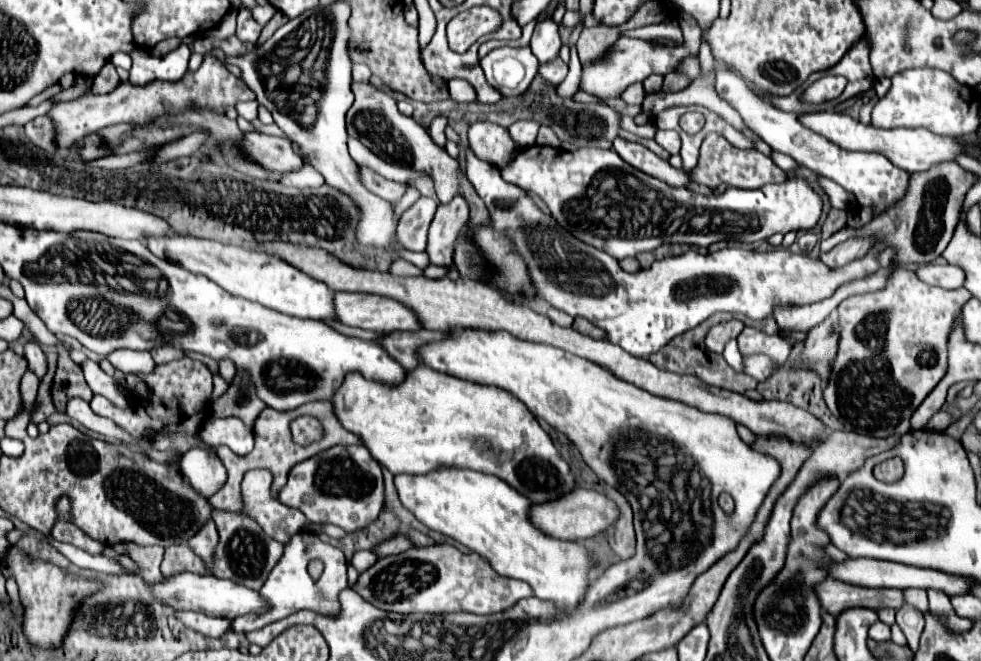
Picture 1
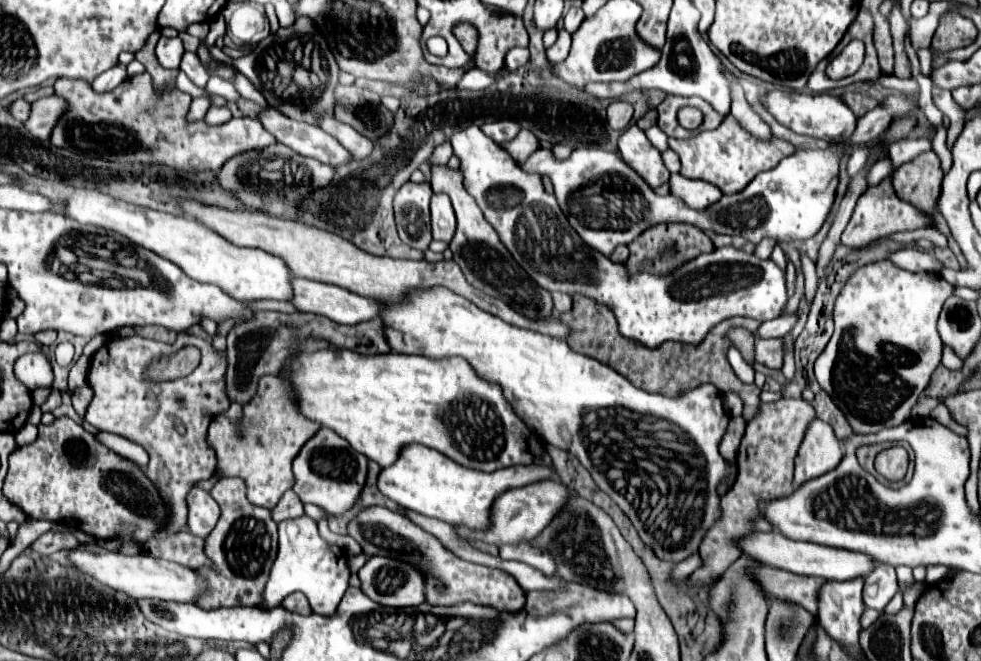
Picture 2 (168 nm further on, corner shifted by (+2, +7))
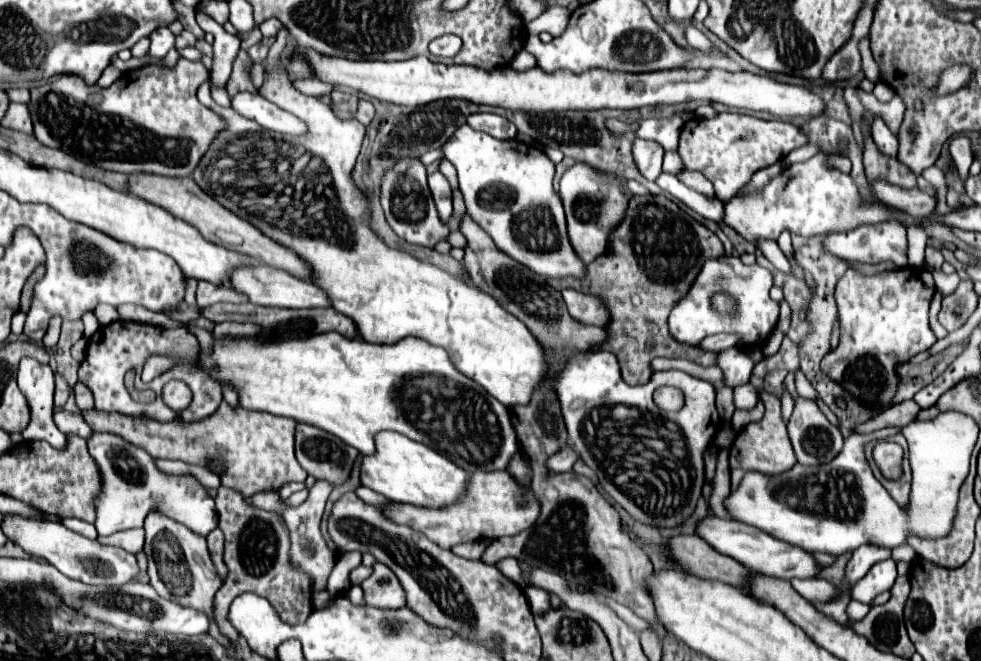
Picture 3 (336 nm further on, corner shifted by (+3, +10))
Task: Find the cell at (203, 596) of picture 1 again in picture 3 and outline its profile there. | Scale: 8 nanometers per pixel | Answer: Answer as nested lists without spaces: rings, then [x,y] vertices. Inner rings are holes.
[[[6,516],[2,522],[2,530],[8,536],[8,540],[20,544],[28,554],[36,558],[44,558],[54,568],[58,568],[64,576],[80,580],[84,584],[92,584],[92,586],[128,584],[140,574],[140,566],[136,564],[134,554],[124,552],[116,546],[104,546],[98,540],[88,540],[86,536],[68,530],[58,522],[38,522],[22,516]]]

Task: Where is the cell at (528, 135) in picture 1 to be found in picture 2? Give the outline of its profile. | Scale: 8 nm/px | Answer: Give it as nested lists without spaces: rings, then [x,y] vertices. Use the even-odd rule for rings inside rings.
[[[503,119],[503,121],[493,121],[493,123],[481,125],[481,131],[497,143],[505,143],[505,141],[511,141],[521,131],[521,127],[515,121]]]

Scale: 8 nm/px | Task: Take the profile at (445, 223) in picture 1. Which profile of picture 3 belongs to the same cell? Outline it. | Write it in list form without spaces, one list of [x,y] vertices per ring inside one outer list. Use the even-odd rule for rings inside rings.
[[[434,172],[428,176],[428,186],[432,192],[434,204],[438,208],[440,220],[444,224],[448,224],[448,220],[452,218],[452,188],[450,188],[448,180],[440,172]]]

